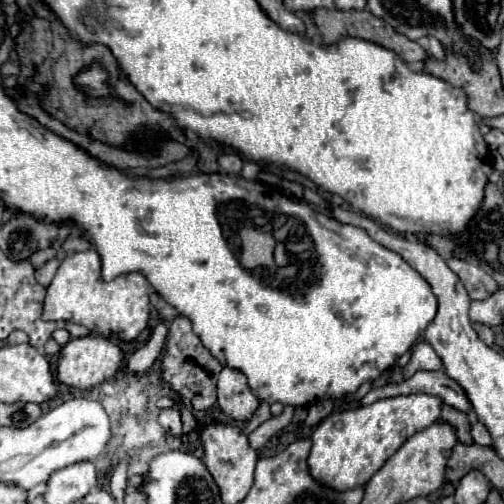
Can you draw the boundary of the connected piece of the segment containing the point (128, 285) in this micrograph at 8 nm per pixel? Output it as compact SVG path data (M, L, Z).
M95 249L67 255L59 265L43 303L45 321L73 321L101 335L115 335L133 341L149 323L150 298L154 289L141 273L119 275L113 281L101 279L101 257Z

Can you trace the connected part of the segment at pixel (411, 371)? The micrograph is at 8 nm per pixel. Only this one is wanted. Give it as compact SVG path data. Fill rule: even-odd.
M417 343L411 351L411 359L409 363L405 365L403 369L403 375L405 379L413 377L417 371L441 371L443 369L443 363L441 359L437 357L437 353L433 351L433 347L429 343Z

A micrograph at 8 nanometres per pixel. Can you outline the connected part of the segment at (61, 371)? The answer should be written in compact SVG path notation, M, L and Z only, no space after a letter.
M87 335L79 339L71 339L59 353L59 367L57 367L57 379L61 383L79 387L79 389L89 389L95 387L107 379L111 379L123 365L123 349L109 339L97 335Z

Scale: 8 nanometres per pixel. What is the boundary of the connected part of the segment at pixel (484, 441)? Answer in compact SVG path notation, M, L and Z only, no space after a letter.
M473 421L473 423L471 423L471 437L473 437L473 441L479 443L479 445L491 445L491 443L493 443L487 427L485 427L481 421Z

